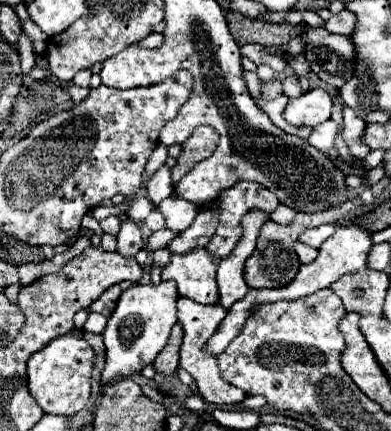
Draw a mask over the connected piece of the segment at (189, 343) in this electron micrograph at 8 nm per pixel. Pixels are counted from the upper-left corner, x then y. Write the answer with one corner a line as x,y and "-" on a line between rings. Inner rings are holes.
179,298
177,300
177,318
179,318
179,324
183,326
183,344
181,344
181,360
179,360
179,366
185,368
197,382
197,388
203,396
203,400
207,402
213,402
213,404
239,404
243,398
245,398
245,392
231,386
229,382
223,382
221,378
221,372
219,372
219,366
217,366
217,360
207,356
203,352
203,346
207,342
207,338
217,330
219,322
225,318
227,310
223,310
221,306
201,306
189,298

